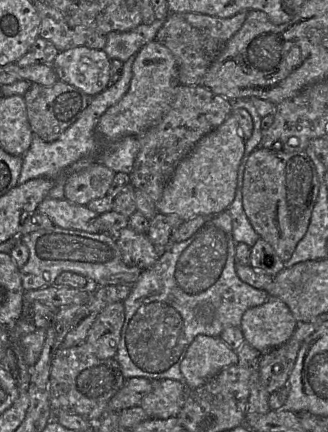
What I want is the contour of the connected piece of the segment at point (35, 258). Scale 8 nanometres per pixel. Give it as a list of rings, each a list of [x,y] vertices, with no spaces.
[[[53,226],[21,237],[29,249],[29,259],[19,269],[25,291],[55,285],[56,277],[62,272],[74,272],[86,277],[91,285],[107,286],[127,284],[132,286],[142,273],[142,269],[127,266],[115,237],[105,233],[89,233],[75,229]]]

